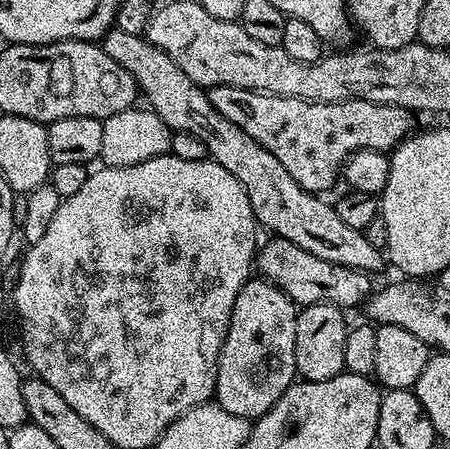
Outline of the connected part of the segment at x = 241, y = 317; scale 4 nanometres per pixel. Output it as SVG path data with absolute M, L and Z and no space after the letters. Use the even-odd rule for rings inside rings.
M265 279L247 281L240 295L236 295L230 326L218 360L216 401L224 411L247 419L260 418L274 406L276 399L280 399L280 395L284 395L288 386L295 384L294 352L296 351L296 319L299 312L299 306L295 305L292 299L288 299L288 295L280 291L280 287Z

